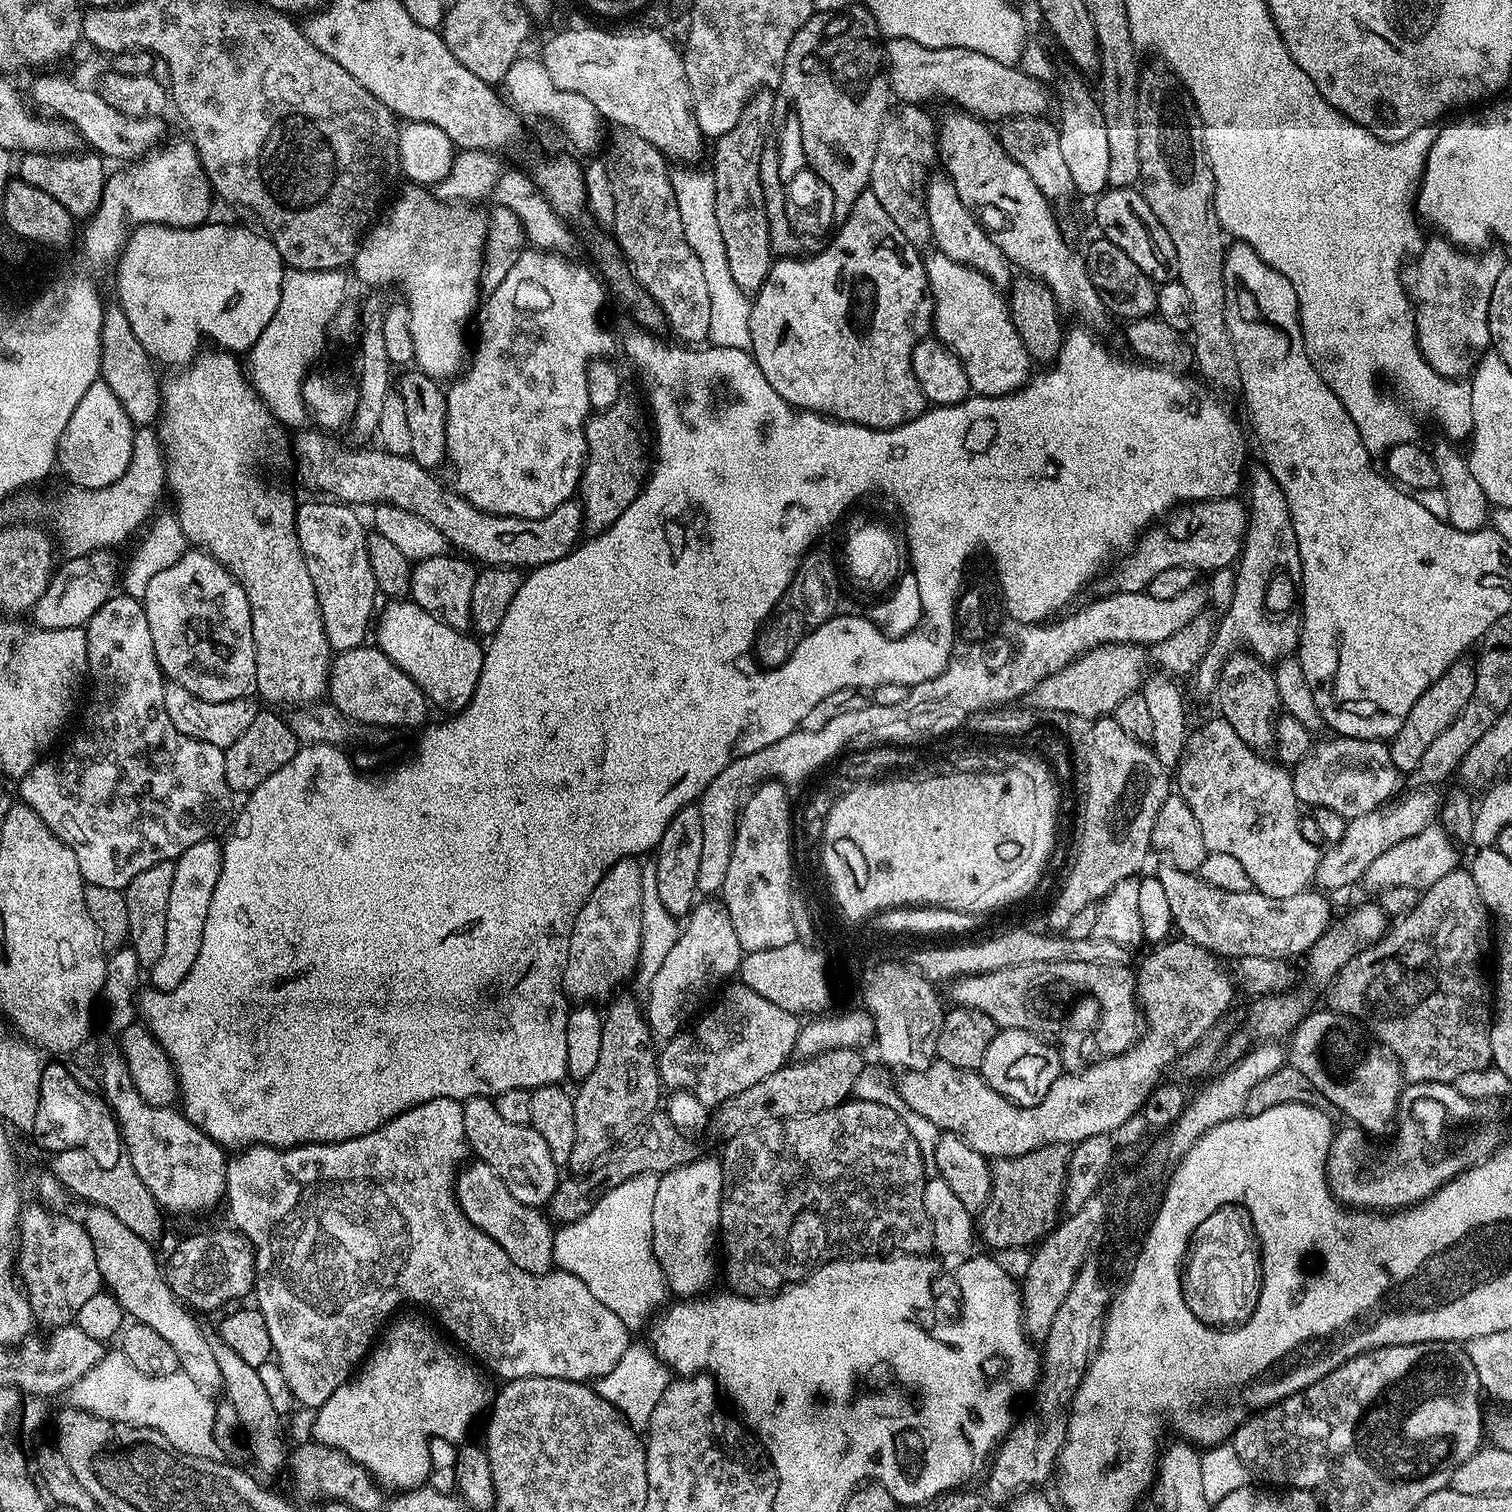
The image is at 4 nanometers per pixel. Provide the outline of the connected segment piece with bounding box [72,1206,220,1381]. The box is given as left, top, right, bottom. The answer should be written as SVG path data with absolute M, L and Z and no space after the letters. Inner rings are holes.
M97 1206L84 1207L86 1208L78 1208L72 1212L73 1220L82 1232L90 1234L101 1279L112 1295L118 1298L124 1312L133 1321L158 1331L158 1334L173 1346L176 1353L182 1356L189 1352L190 1358L196 1362L199 1369L196 1372L201 1379L207 1381L206 1379L219 1378L220 1367L210 1348L209 1337L202 1332L197 1320L176 1298L166 1282L156 1256L149 1246L151 1243L132 1232L108 1209ZM200 1348L204 1348L204 1352L200 1352Z

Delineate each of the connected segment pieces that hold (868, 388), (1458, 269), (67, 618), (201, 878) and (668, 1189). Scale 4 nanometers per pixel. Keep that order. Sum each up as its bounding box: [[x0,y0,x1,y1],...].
[[750,190,933,430],[1410,238,1505,378],[33,548,118,629],[150,838,224,990],[654,1159,726,1298]]

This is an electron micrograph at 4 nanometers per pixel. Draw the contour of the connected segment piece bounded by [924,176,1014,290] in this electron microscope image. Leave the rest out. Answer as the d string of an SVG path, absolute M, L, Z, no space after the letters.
M938 176L930 180L926 184L928 193L924 196L924 208L928 211L928 228L936 239L935 247L954 262L978 269L982 275L990 277L997 288L1007 289L1014 276L1008 258L995 245L993 237L980 229L979 222L971 216L970 208L959 200L955 183L942 180Z

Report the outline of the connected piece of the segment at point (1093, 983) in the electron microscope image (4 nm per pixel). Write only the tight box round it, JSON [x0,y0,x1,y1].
[951,960,1146,1058]

